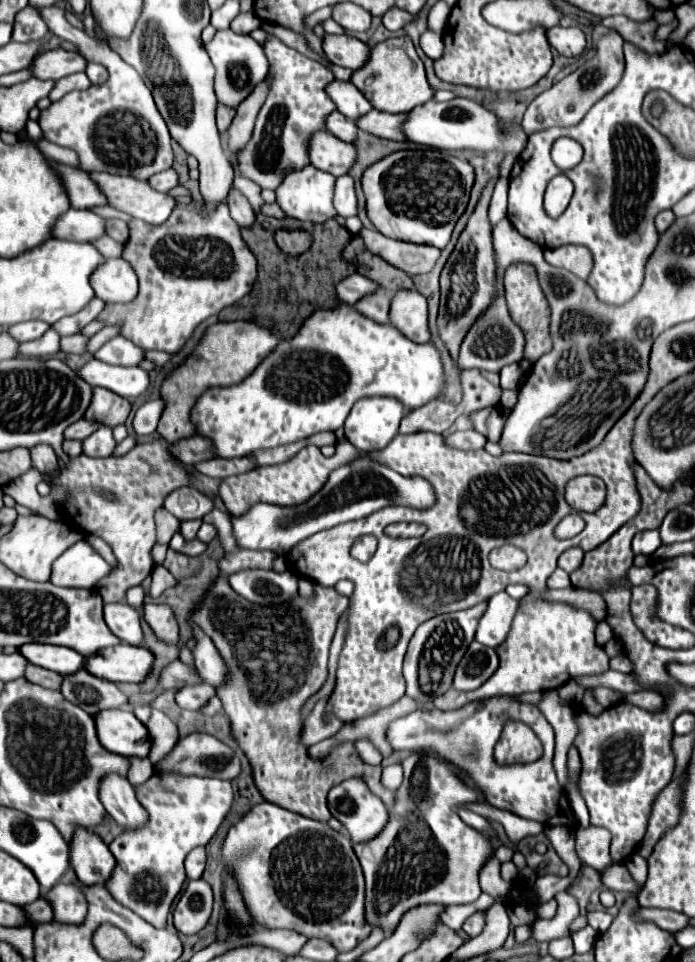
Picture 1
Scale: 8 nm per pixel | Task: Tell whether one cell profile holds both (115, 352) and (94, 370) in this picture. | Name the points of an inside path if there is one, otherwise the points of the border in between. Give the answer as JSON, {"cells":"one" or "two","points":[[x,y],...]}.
{"cells":"two","points":[[94,359],[106,362],[106,364],[113,364],[125,367],[134,367],[140,365]]}

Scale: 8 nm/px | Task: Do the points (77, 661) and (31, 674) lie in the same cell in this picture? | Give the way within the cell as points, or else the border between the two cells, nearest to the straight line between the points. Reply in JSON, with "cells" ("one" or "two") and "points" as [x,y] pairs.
{"cells":"two","points":[[29,664],[33,664],[34,666],[41,666],[42,668],[47,668],[48,670],[52,670],[52,672],[61,674],[63,677]]}

